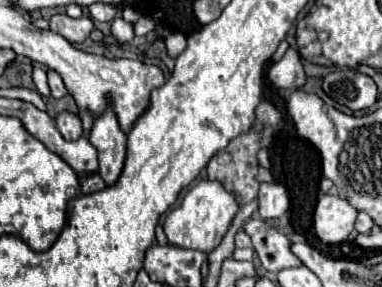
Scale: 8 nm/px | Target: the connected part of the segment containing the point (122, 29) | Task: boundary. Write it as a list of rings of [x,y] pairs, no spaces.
[[[117,16],[113,22],[111,22],[111,34],[121,42],[121,44],[127,44],[135,38],[135,32],[133,32],[133,24],[123,20],[121,16]]]

